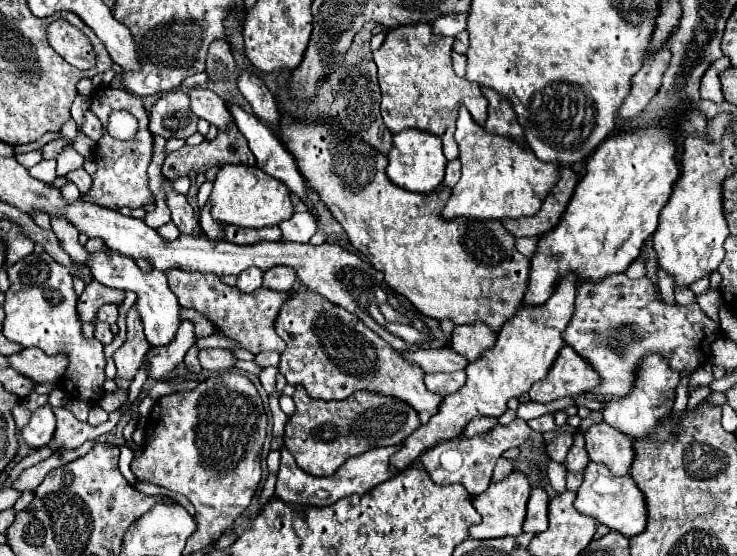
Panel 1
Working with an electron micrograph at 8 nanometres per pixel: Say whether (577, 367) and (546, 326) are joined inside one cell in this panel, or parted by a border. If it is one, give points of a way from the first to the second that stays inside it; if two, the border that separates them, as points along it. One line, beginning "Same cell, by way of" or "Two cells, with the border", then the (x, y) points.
Two cells, with the border (528, 393), (535, 382), (547, 376), (555, 360), (557, 360), (559, 352), (566, 345)

